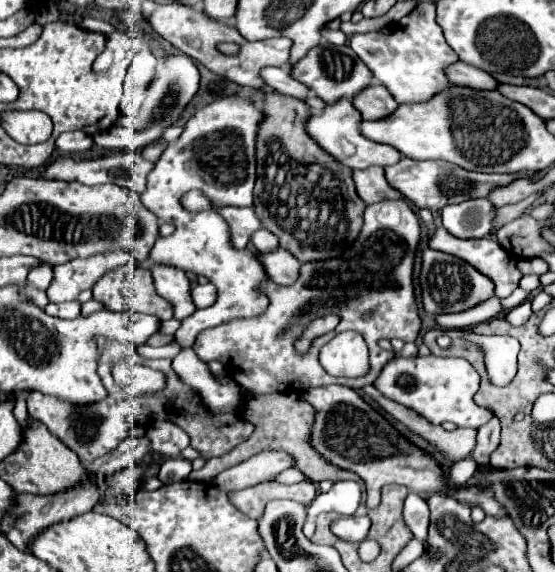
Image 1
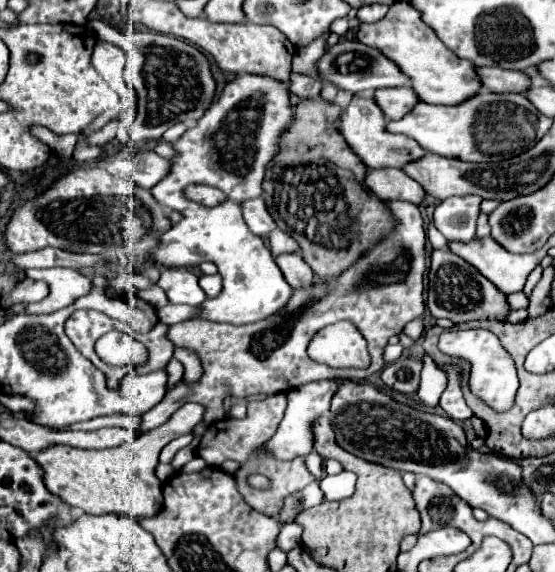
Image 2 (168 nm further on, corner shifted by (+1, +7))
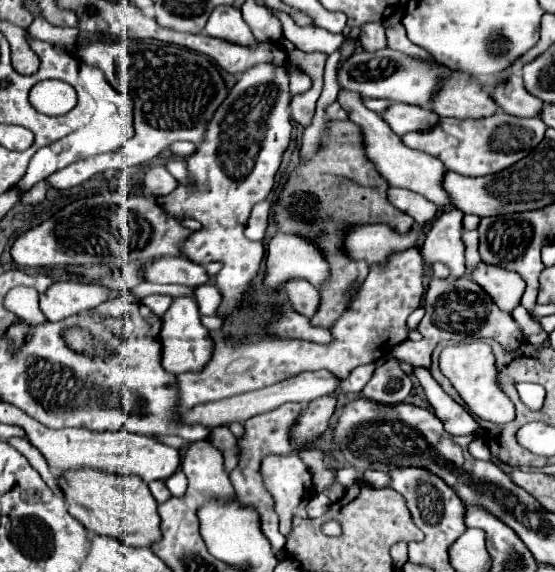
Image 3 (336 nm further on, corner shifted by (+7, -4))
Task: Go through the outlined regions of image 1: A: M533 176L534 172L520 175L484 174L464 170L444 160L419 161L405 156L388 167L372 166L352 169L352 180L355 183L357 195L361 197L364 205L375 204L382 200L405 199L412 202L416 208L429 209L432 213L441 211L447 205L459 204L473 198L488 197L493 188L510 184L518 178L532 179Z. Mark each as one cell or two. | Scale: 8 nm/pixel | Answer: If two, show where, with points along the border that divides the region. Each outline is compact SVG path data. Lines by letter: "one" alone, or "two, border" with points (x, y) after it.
A: two, border (384, 167), (384, 178), (403, 198)

